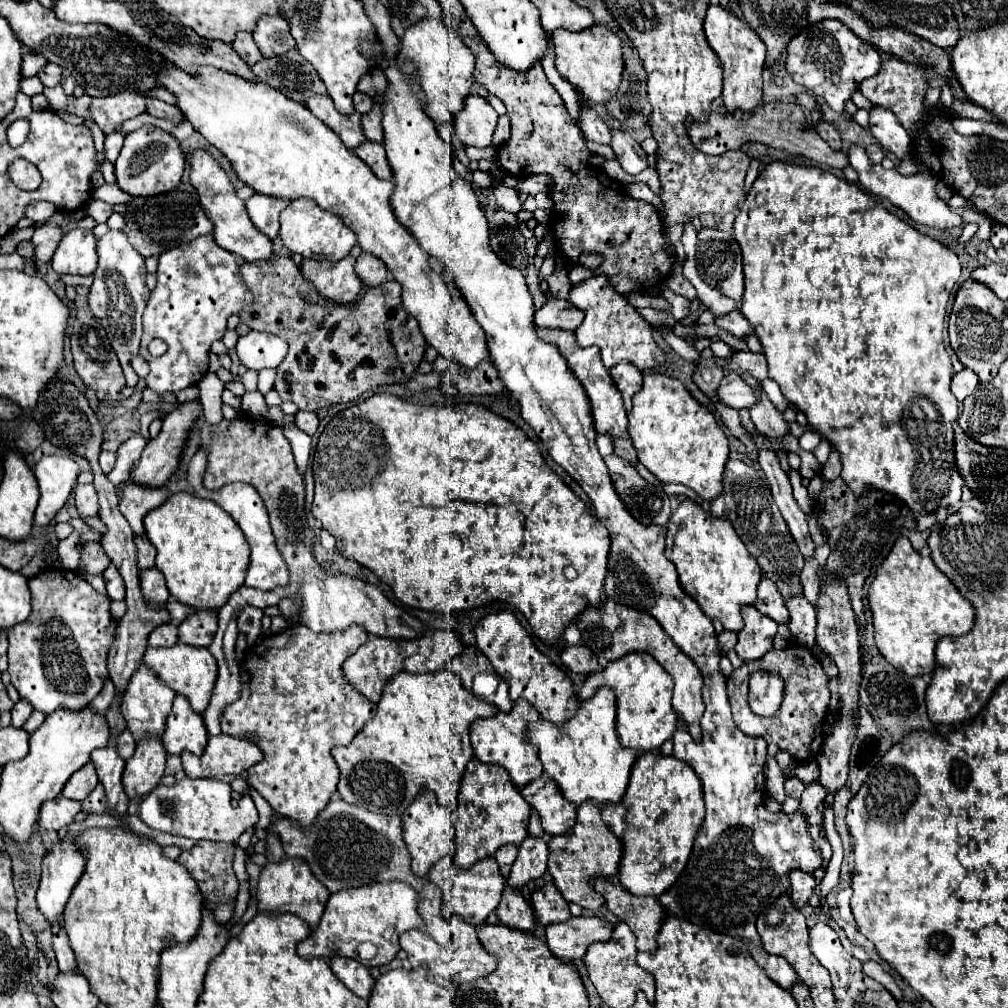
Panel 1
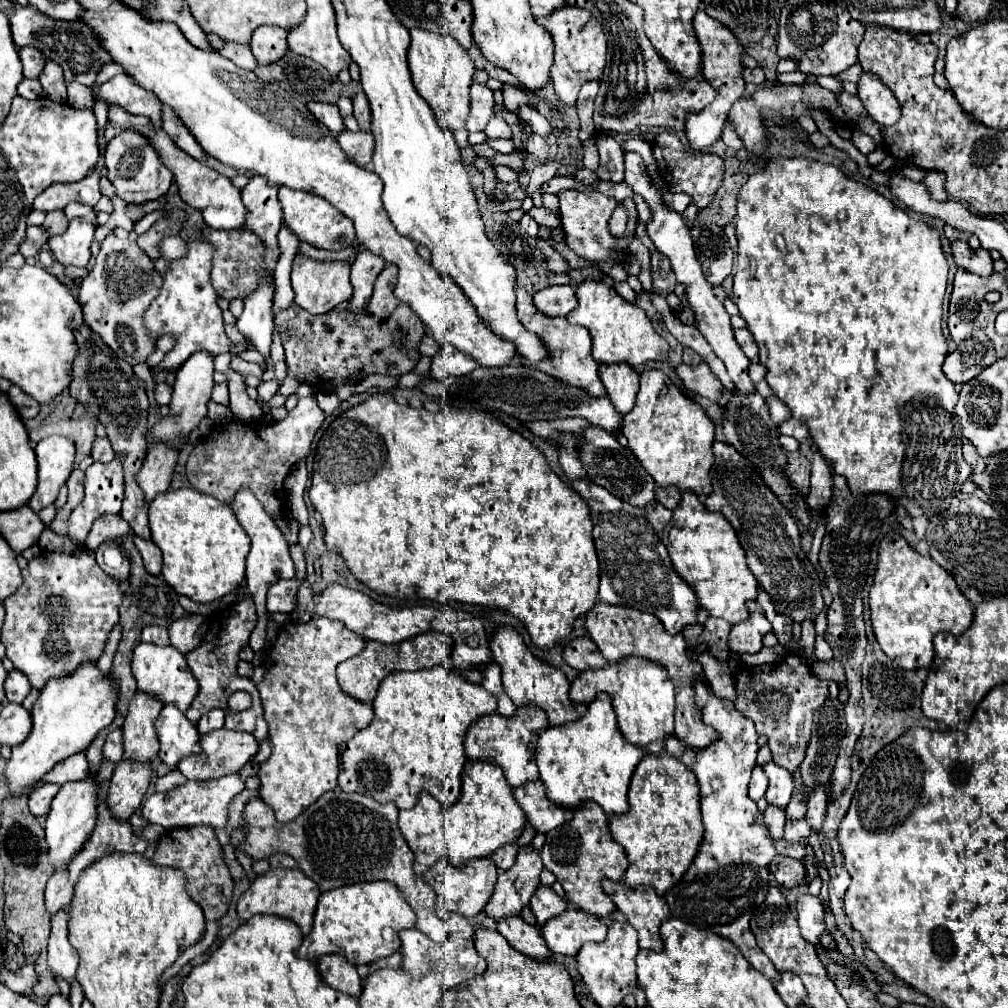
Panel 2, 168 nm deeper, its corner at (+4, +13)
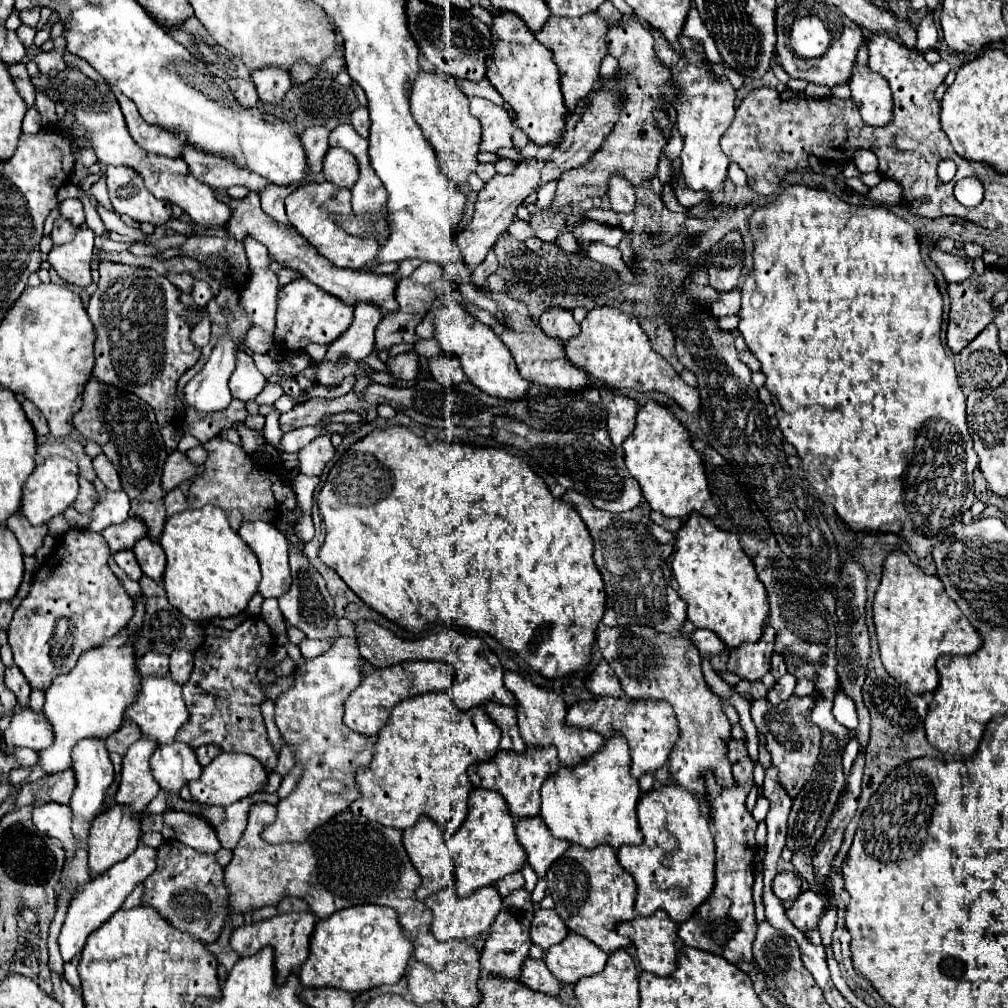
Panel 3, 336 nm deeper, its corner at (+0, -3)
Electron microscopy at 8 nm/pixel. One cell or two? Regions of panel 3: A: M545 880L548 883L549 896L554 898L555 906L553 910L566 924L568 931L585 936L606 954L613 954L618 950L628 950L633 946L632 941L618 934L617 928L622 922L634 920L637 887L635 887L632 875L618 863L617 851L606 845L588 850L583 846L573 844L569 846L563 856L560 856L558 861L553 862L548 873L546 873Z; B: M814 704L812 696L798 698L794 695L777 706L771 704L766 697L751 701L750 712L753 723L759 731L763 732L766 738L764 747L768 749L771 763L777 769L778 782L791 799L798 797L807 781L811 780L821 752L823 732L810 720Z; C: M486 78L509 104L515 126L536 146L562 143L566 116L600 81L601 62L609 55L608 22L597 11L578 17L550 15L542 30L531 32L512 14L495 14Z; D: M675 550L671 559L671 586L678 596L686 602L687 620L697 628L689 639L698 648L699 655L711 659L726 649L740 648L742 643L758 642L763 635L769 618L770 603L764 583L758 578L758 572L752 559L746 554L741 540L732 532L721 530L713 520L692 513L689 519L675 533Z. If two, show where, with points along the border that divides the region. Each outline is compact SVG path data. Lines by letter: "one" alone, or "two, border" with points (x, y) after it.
A: one
B: one
C: two, border (534, 33), (534, 37), (550, 51), (551, 60), (557, 67), (563, 104), (568, 111)
D: two, border (697, 629), (709, 629), (727, 648)

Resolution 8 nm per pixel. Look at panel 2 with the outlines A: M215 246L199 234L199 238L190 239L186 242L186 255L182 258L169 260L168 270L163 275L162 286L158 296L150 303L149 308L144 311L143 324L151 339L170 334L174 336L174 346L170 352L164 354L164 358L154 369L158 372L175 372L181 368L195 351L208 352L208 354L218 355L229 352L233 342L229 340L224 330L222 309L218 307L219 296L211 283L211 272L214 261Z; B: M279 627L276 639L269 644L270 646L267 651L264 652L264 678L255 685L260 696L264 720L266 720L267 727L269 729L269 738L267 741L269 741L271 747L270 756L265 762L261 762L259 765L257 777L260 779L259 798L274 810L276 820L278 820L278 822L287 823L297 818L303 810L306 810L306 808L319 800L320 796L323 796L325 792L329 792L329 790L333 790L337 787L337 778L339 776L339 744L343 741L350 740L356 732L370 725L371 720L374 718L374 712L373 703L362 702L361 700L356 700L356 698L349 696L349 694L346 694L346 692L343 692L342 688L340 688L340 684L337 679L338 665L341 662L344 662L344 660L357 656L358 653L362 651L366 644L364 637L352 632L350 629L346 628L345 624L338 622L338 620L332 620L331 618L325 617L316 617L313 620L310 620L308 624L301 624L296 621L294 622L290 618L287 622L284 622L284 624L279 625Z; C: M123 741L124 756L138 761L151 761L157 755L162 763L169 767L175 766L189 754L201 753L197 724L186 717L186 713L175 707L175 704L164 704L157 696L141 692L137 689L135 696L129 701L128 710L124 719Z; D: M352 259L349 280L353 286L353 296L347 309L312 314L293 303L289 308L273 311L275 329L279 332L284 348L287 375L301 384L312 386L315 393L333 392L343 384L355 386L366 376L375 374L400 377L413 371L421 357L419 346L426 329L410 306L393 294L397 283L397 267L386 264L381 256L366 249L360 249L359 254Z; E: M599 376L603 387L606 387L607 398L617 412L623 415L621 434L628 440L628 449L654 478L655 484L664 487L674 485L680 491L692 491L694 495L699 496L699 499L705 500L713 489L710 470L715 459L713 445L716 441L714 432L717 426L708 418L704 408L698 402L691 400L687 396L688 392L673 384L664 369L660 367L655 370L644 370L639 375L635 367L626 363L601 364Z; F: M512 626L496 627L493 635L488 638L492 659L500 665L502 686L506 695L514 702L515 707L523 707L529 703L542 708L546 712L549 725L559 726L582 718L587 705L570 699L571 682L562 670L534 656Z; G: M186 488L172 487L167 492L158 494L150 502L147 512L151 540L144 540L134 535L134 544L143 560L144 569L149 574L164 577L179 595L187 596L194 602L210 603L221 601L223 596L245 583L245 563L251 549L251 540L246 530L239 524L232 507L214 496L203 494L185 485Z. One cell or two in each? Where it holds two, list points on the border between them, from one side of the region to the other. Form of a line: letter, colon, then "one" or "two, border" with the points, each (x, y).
A: one
B: one
C: two, border (164, 704), (154, 723), (158, 741), (157, 754)
D: two, border (386, 264), (375, 277), (371, 296), (364, 306), (359, 311), (349, 311), (346, 309)
E: two, border (639, 375), (633, 406), (623, 415)
F: one
G: two, border (151, 540), (162, 554), (161, 574)

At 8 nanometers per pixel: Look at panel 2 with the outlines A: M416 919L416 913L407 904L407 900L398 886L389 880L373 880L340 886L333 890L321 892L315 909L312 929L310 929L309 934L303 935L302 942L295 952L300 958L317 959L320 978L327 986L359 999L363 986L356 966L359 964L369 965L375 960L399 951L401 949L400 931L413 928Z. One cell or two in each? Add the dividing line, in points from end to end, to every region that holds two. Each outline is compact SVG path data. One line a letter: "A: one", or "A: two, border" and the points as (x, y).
A: two, border (316, 958), (325, 953), (337, 952), (356, 965)

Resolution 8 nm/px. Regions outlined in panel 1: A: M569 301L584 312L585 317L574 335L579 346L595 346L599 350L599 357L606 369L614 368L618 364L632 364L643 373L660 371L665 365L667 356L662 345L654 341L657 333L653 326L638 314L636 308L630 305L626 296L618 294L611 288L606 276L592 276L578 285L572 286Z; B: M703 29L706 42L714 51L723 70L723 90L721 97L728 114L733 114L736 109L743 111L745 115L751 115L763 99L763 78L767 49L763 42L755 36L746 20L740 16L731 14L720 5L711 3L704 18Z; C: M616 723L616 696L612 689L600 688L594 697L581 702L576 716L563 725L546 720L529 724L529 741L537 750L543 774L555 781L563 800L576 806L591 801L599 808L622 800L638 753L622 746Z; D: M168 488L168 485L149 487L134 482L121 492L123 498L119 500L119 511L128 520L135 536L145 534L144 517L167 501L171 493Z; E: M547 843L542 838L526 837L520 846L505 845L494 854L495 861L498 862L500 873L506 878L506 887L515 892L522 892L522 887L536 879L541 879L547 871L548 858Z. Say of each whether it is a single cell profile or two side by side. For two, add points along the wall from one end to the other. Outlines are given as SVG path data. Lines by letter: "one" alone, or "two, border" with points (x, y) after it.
A: one
B: one
C: one
D: one
E: two, border (519, 846), (513, 862), (507, 878)

